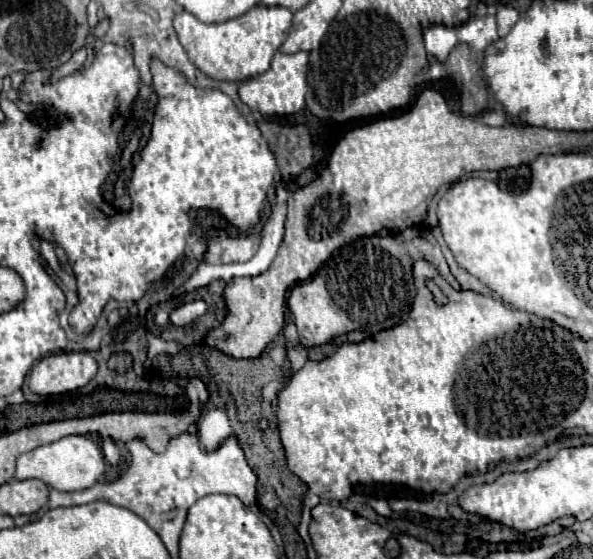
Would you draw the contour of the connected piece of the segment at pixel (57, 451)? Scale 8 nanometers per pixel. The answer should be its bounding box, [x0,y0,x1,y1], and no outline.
[17,435,105,491]

